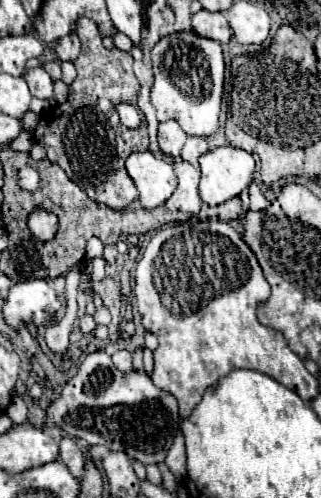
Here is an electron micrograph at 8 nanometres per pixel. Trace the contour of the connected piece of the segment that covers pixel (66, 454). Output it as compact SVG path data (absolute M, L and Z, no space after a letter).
M64 436L60 440L60 460L64 460L64 464L68 466L68 470L70 470L70 474L74 478L78 478L78 480L82 478L82 470L84 470L86 456L78 448L78 444L72 438L68 438L68 436Z

